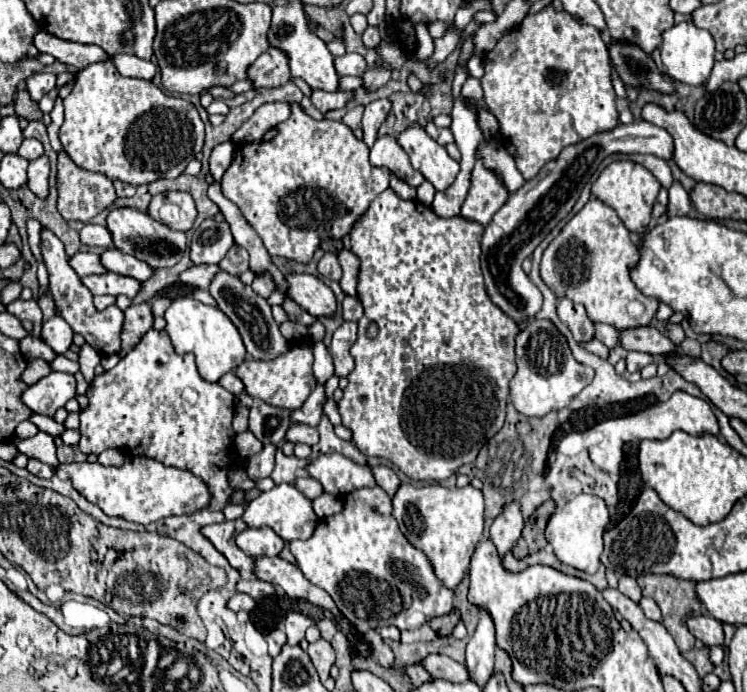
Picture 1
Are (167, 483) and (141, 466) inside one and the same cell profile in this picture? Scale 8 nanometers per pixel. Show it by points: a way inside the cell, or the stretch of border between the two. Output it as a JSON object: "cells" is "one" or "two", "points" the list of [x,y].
{"cells":"one","points":[[151,483]]}

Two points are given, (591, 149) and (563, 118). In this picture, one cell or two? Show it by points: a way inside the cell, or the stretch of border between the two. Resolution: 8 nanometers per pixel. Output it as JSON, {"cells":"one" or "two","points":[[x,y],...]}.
{"cells":"two","points":[[539,173],[549,161],[556,159],[564,148],[567,148],[569,145],[579,144],[581,141],[587,140],[597,133],[613,130],[620,124]]}

